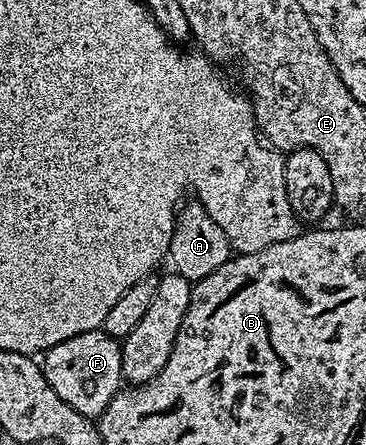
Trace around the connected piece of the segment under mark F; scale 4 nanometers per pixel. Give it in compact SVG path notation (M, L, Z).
M102 329L84 331L84 335L72 335L72 339L56 343L56 347L46 350L40 364L48 387L52 387L68 407L76 407L76 411L85 417L101 418L110 400L124 385L122 341L109 337Z

